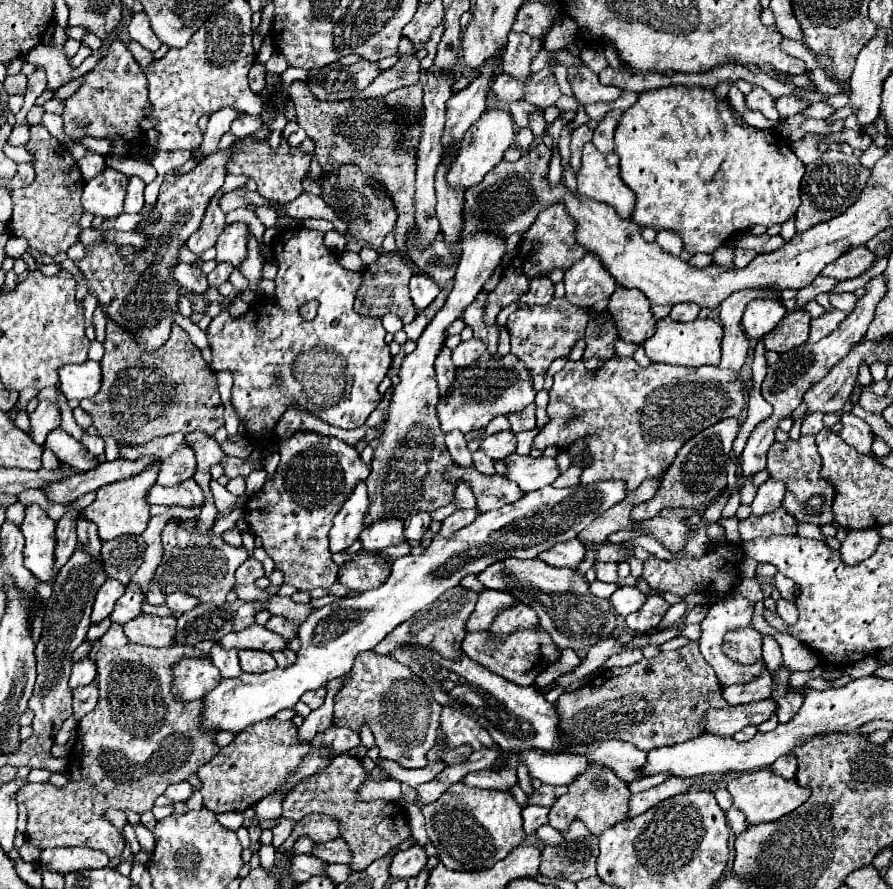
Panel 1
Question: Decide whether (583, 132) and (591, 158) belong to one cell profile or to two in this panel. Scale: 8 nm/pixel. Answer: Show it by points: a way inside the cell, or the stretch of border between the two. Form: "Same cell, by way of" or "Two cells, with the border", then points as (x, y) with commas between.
Two cells, with the border (576, 176), (581, 169), (581, 158), (584, 145), (591, 142)

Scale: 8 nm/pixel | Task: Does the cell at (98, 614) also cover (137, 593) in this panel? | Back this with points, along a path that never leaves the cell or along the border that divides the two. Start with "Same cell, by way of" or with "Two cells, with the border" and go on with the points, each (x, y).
Two cells, with the border (109, 617), (111, 616), (112, 611), (115, 609), (118, 599), (120, 599), (120, 597), (124, 595), (125, 586)

